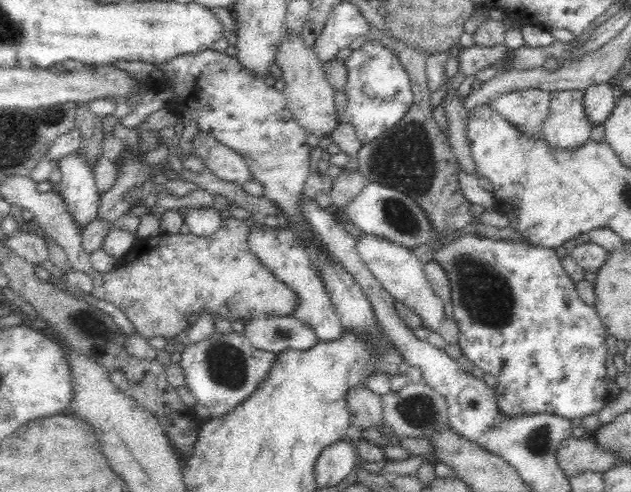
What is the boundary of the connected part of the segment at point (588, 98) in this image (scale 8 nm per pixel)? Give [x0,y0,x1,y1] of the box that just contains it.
[583,82,615,125]

